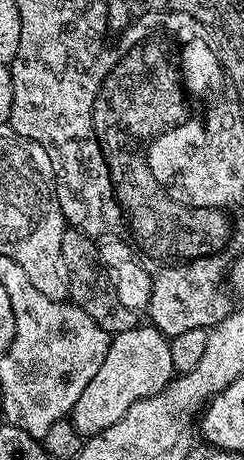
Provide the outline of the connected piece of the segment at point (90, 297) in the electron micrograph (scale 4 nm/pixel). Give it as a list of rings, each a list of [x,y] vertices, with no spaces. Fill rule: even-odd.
[[[65,229],[61,259],[63,264],[67,264],[69,298],[73,305],[83,308],[83,312],[87,312],[87,316],[91,316],[91,320],[95,320],[95,324],[99,324],[99,328],[103,328],[103,332],[112,336],[131,332],[131,328],[139,325],[138,311],[119,304],[119,296],[115,296],[109,276],[101,266],[101,261],[97,259],[97,242],[90,235],[85,234],[82,230]]]

